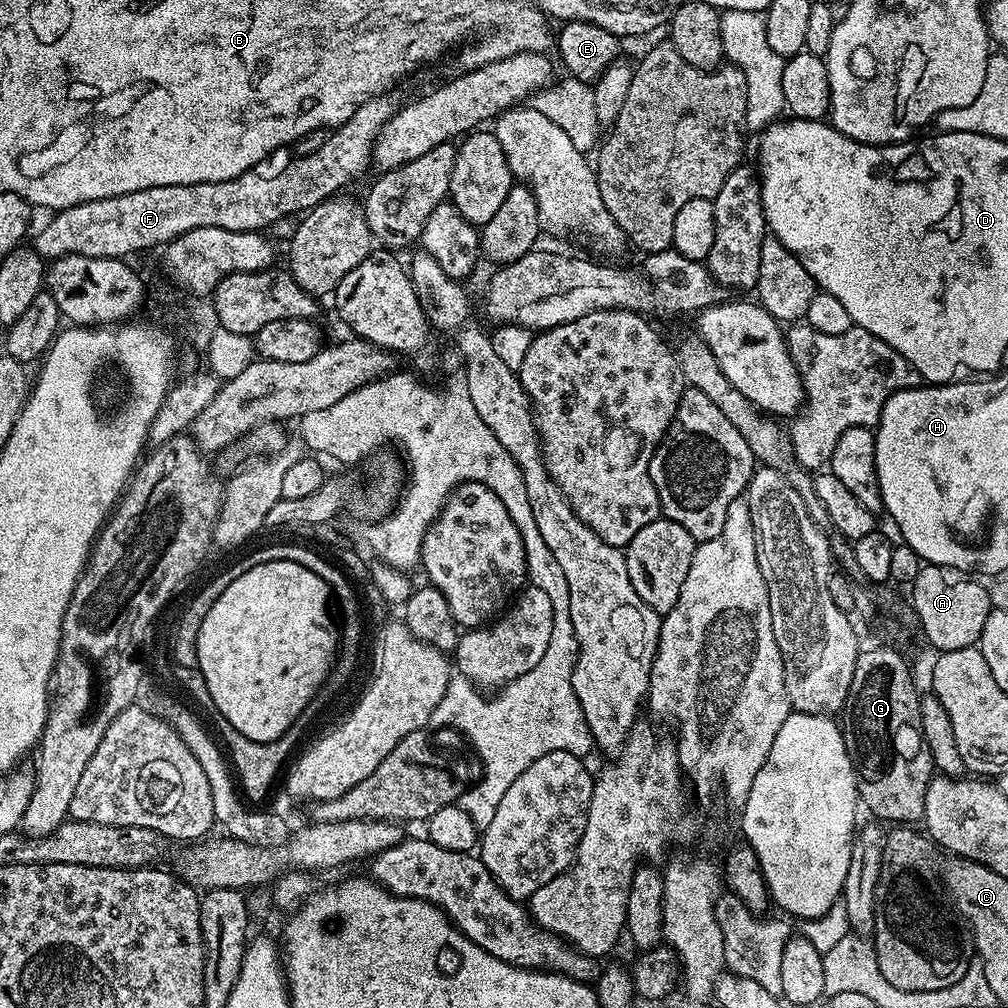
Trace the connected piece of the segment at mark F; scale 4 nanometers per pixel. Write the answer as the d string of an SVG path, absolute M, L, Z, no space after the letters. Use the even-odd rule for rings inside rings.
M392 94L375 96L350 114L345 124L331 133L332 136L317 152L308 152L297 160L292 160L277 176L263 176L260 170L243 172L238 178L226 182L202 182L201 184L179 184L178 186L154 186L150 190L138 190L134 194L122 194L114 198L102 198L82 202L78 206L59 209L46 226L35 236L32 247L45 260L62 256L89 256L90 258L128 258L131 252L140 252L143 248L167 246L171 240L186 234L195 228L221 228L235 232L258 232L268 230L271 224L279 222L283 216L295 217L309 208L318 206L323 200L343 193L351 180L356 179L372 164L374 142L398 110L398 103Z

